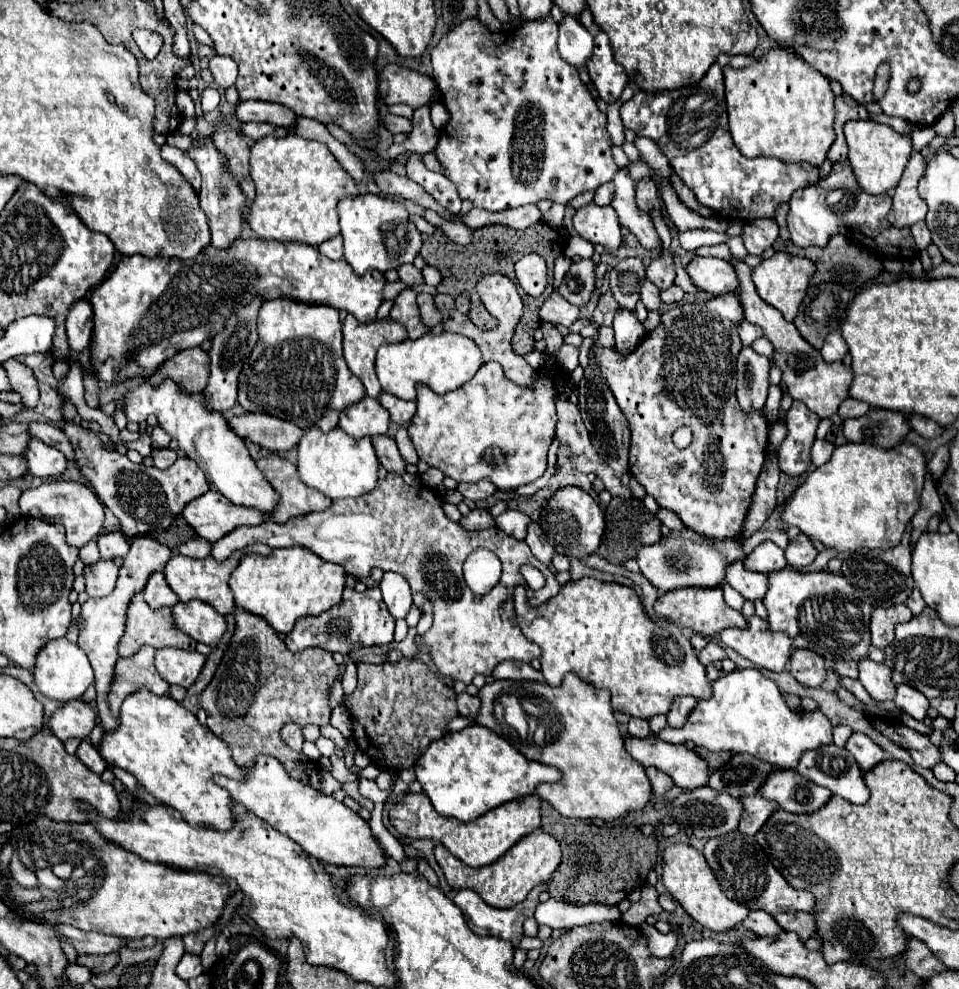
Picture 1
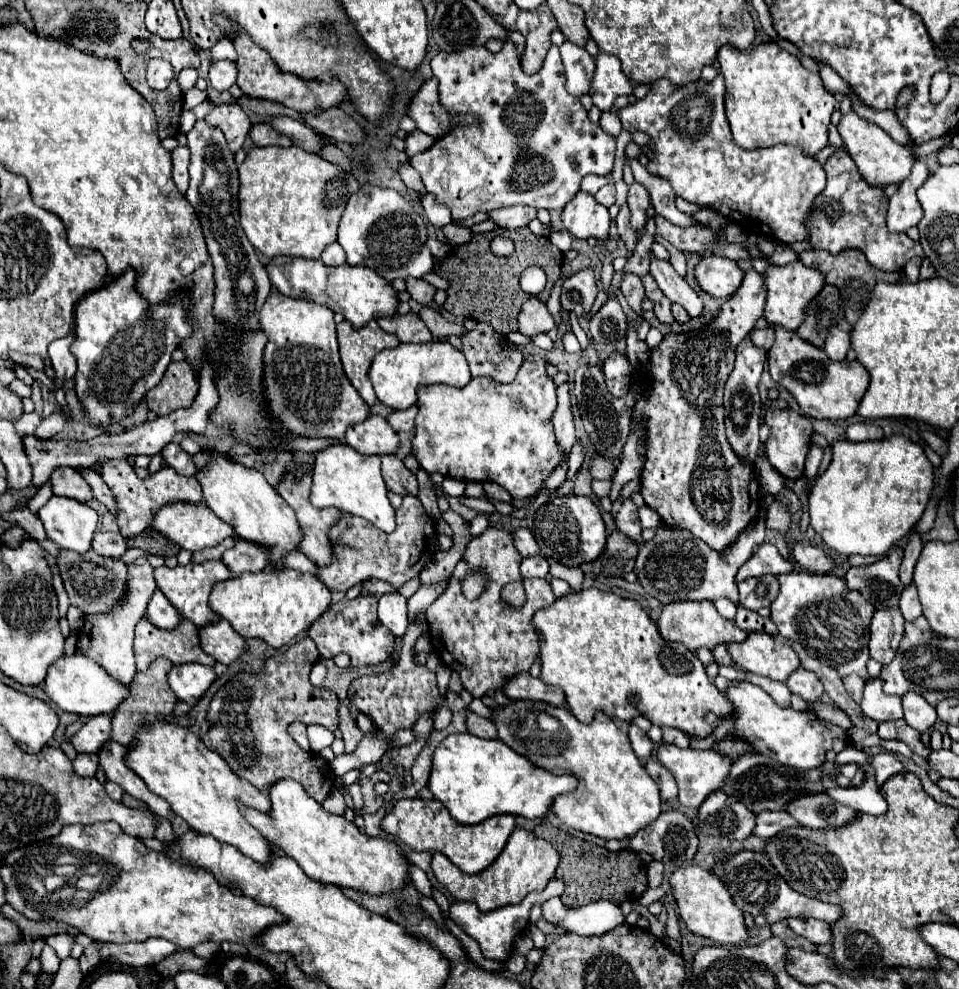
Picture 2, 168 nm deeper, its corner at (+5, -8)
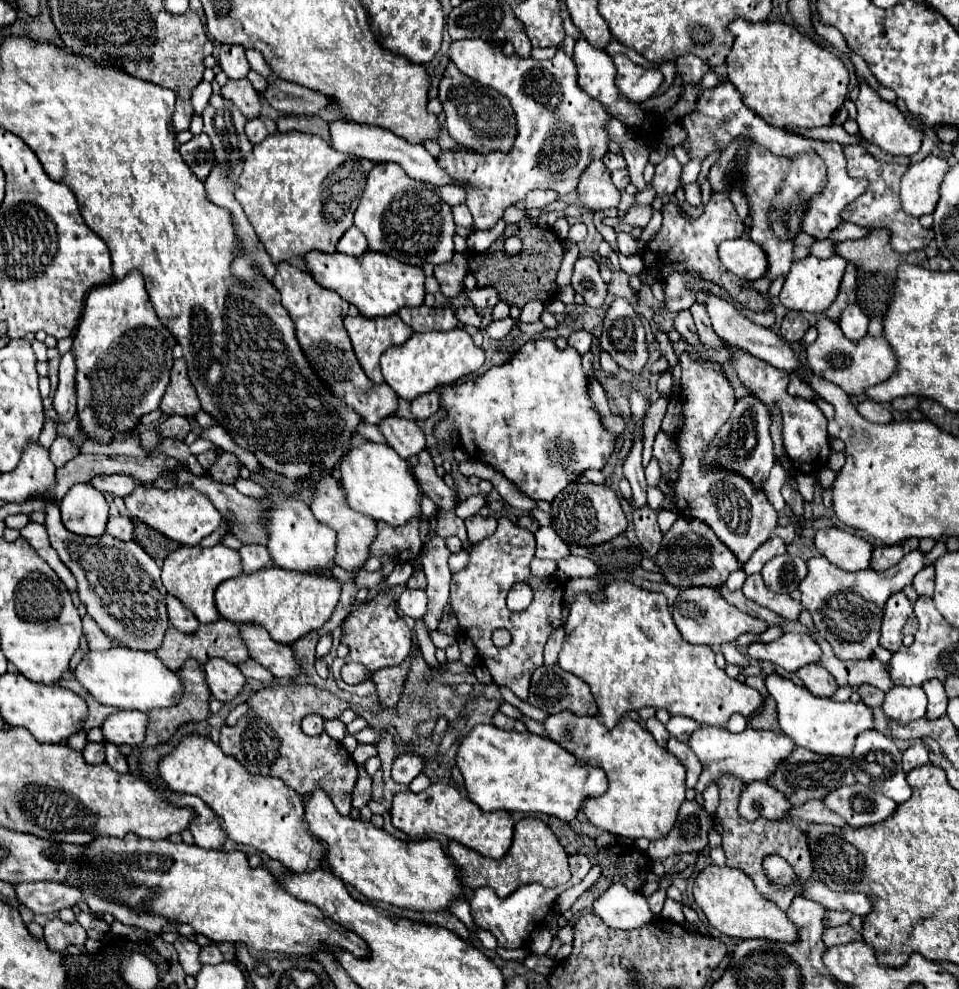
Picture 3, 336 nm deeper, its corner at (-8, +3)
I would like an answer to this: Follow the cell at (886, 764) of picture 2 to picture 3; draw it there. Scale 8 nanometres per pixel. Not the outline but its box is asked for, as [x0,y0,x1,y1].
[903,741,929,773]

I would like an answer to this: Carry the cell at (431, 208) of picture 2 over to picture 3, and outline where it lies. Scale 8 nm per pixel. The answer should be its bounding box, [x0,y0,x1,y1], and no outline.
[451,203,473,227]

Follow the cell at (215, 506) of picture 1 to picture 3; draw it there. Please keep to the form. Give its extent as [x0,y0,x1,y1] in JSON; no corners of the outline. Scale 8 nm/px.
[123,487,223,545]

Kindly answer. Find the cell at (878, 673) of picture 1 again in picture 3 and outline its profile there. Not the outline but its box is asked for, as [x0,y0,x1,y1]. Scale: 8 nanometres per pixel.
[881,687,927,723]

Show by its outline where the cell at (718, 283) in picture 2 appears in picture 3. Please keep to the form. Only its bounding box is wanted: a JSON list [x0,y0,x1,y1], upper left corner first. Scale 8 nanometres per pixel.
[719,239,767,279]

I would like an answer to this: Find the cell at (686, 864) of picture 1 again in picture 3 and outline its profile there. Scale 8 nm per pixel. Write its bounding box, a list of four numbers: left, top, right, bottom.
[693,865,797,941]

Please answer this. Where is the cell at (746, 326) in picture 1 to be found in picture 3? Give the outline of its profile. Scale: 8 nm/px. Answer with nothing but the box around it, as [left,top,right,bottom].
[779,311,809,343]

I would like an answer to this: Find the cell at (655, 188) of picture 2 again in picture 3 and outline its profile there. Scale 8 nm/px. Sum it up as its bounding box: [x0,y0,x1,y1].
[681,163,699,185]

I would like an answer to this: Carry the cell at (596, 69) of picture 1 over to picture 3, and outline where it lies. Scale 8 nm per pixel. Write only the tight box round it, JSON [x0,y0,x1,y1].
[613,53,663,103]

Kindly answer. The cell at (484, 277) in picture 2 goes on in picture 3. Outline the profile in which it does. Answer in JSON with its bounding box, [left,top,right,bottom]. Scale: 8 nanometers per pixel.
[469,219,563,309]

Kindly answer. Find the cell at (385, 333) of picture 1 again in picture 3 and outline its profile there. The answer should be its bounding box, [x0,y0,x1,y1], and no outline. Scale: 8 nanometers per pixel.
[345,315,413,385]

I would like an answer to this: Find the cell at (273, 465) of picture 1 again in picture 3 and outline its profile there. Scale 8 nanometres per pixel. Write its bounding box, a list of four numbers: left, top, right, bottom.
[311,473,375,571]

